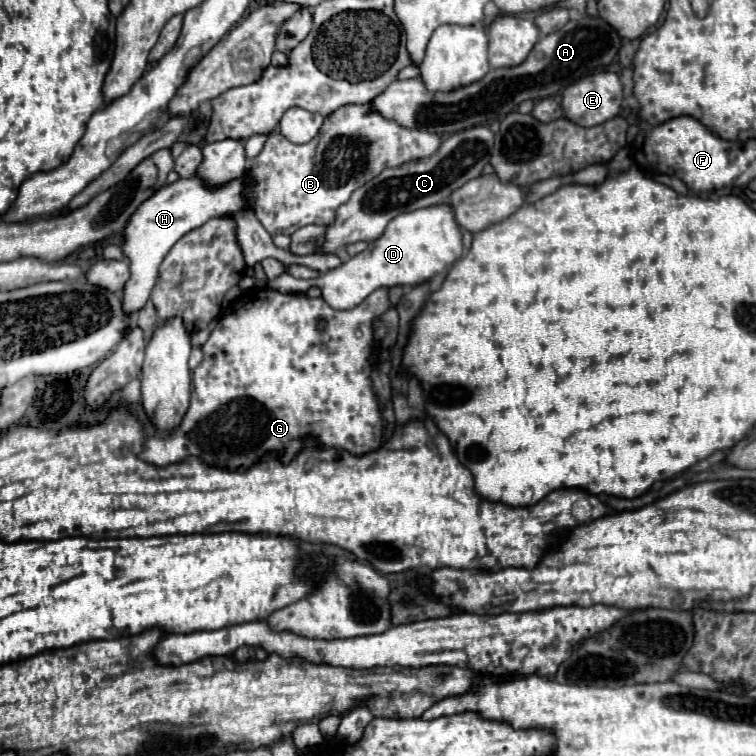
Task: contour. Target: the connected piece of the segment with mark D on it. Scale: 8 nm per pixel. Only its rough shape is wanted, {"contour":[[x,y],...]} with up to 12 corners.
{"contour":[[448,204],[396,216],[364,252],[310,286],[334,310],[378,288],[418,286],[456,262],[462,230]]}

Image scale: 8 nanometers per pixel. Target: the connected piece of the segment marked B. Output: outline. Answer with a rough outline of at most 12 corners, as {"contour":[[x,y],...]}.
{"contour":[[346,104],[318,136],[268,136],[248,206],[272,236],[328,226],[440,134]]}

